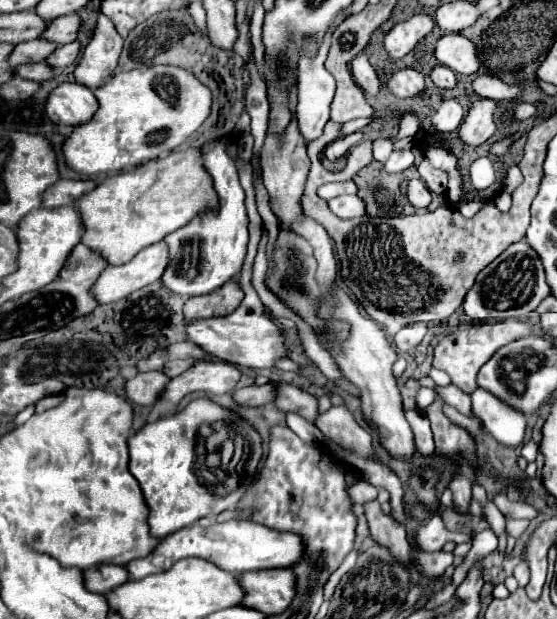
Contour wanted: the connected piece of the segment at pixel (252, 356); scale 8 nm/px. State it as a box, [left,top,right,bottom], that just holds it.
[187,255,289,369]

